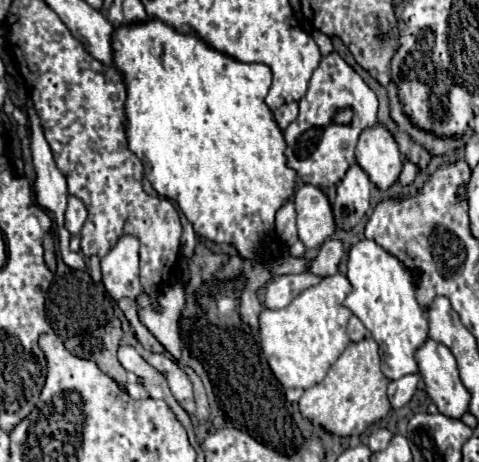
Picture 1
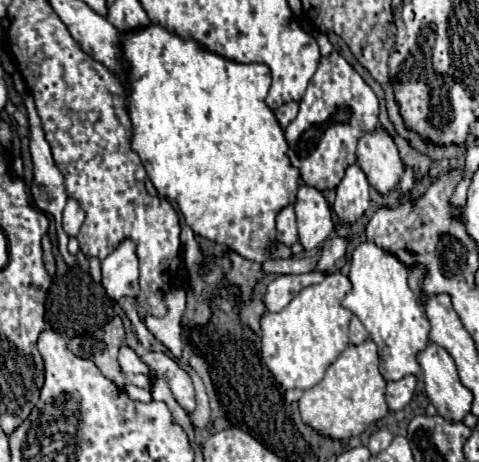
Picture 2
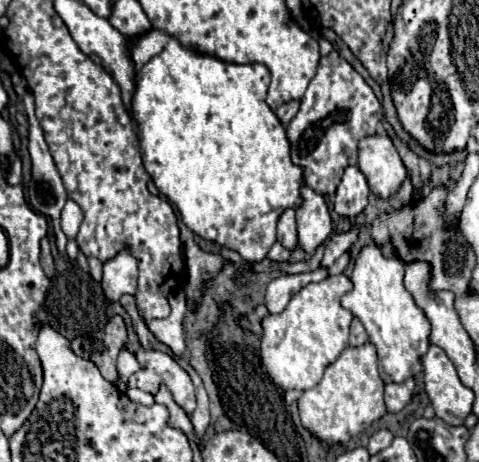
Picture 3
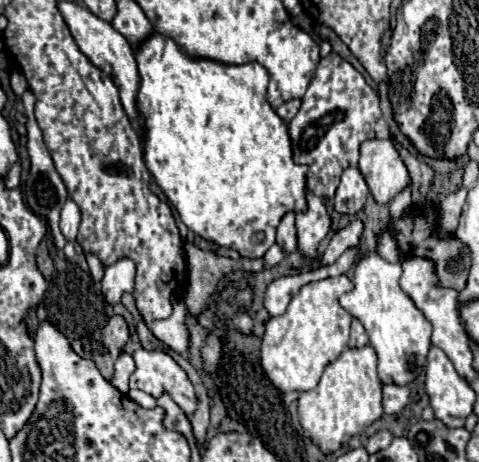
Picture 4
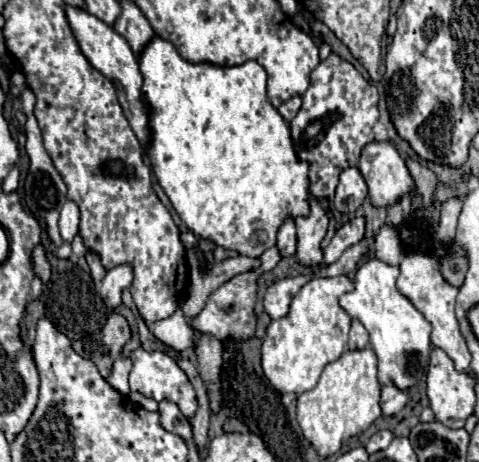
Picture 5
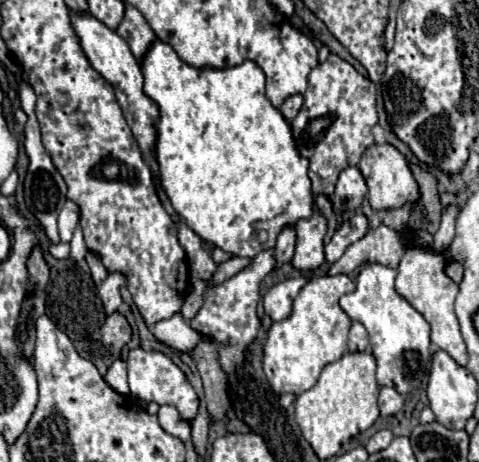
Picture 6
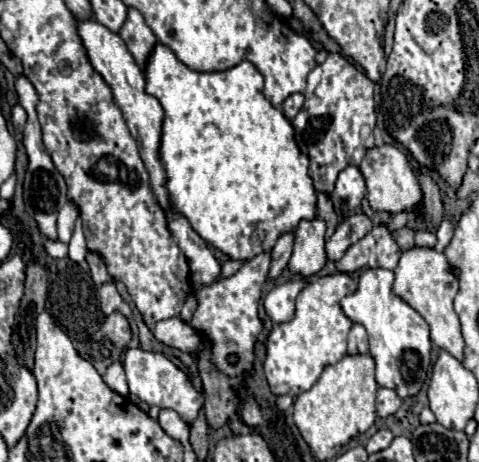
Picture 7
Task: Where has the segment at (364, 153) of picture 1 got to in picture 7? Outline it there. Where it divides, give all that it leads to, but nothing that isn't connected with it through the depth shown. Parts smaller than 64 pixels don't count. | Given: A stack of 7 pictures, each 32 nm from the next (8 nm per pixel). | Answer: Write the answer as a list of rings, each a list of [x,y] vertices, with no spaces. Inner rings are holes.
[[[378,146],[366,152],[360,172],[366,180],[368,188],[368,204],[376,212],[388,212],[388,214],[398,214],[398,212],[418,212],[422,208],[422,190],[418,184],[418,178],[414,176],[414,170],[410,168],[406,156],[396,148],[396,146]]]

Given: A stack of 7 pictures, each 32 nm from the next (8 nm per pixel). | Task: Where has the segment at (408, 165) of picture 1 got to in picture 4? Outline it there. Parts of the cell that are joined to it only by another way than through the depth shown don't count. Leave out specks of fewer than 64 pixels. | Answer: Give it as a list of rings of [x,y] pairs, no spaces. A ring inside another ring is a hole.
[[[407,186],[402,192],[398,193],[389,203],[389,218],[398,219],[408,212],[412,206],[411,187]]]

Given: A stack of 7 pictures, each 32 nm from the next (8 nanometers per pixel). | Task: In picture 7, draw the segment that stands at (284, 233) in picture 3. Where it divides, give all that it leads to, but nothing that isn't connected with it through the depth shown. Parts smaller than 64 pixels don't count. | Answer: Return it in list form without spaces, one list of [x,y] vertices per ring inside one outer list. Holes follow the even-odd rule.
[[[282,234],[276,242],[276,246],[272,248],[272,260],[270,260],[270,270],[268,270],[268,280],[276,280],[282,270],[286,268],[290,256],[292,256],[292,244],[294,244],[294,236],[292,234]]]

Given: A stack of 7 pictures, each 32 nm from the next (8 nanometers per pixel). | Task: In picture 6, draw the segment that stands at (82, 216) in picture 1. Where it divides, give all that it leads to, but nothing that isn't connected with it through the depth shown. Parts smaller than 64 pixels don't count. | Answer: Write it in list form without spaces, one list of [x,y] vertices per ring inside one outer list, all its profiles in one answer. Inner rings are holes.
[[[68,200],[64,204],[64,208],[60,210],[60,216],[58,216],[58,232],[60,232],[62,242],[70,242],[70,238],[74,234],[74,228],[78,224],[78,218],[80,218],[78,206],[72,200]]]

